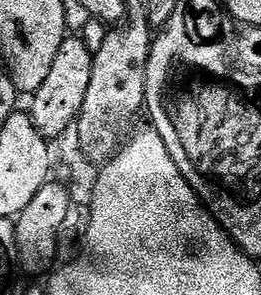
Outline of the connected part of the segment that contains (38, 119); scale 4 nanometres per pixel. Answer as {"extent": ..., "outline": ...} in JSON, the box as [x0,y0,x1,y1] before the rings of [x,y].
{"extent":[29,36,93,138],"outline":[[[77,36],[64,38],[61,48],[57,48],[57,57],[53,60],[53,68],[49,68],[49,76],[45,76],[45,84],[29,98],[31,119],[44,138],[59,138],[76,125],[91,80],[93,55]]]}

